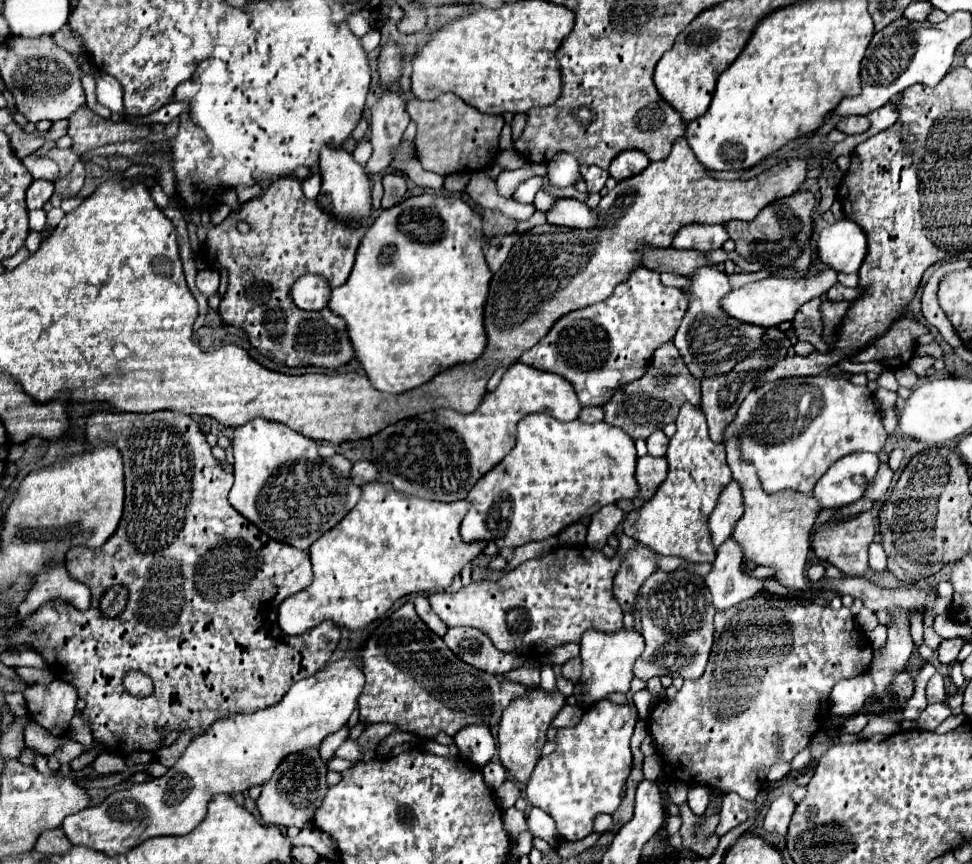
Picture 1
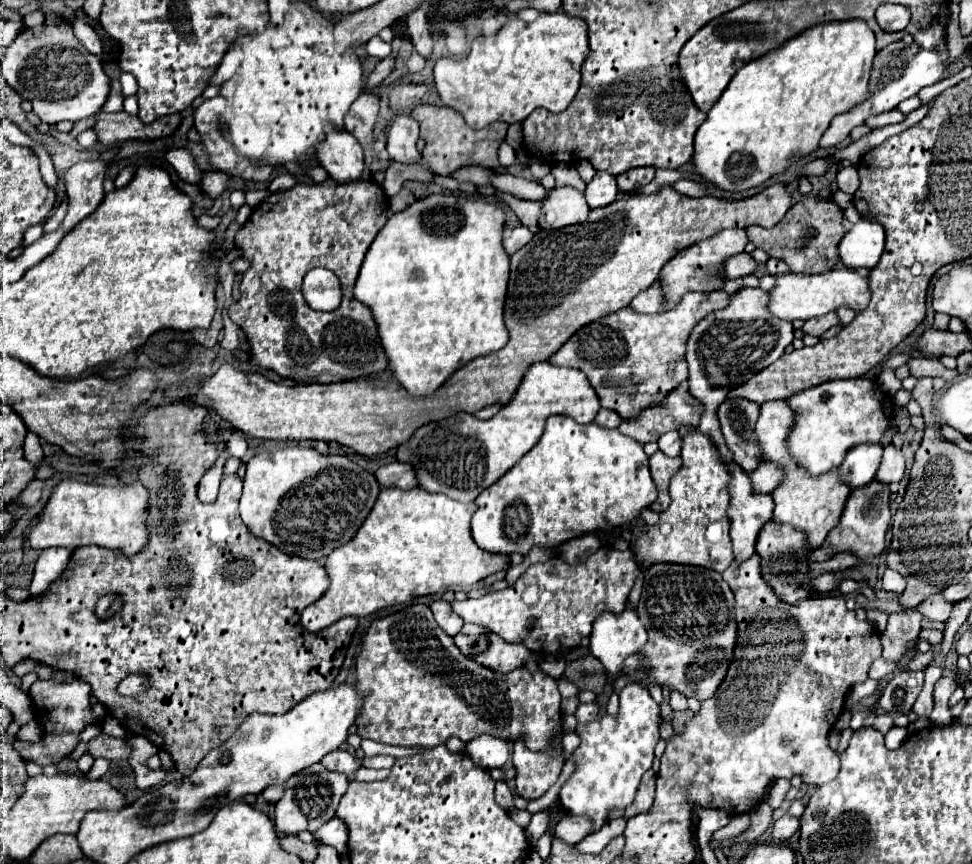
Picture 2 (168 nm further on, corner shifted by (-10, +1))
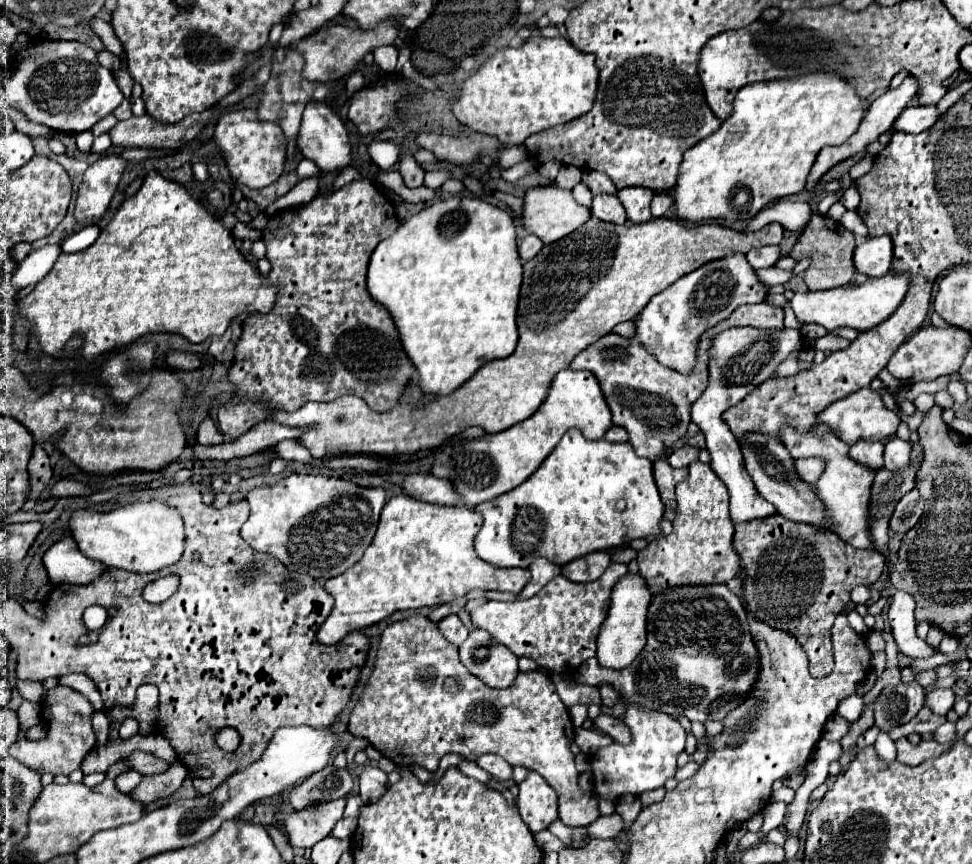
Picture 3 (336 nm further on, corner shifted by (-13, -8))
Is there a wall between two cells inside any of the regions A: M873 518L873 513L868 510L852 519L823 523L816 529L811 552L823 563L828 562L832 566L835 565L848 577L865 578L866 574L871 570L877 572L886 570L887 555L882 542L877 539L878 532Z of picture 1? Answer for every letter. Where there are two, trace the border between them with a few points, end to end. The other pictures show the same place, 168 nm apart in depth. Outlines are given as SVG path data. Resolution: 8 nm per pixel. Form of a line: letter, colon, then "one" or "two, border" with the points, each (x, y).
A: two, border (876, 539), (868, 545), (868, 564), (871, 569)

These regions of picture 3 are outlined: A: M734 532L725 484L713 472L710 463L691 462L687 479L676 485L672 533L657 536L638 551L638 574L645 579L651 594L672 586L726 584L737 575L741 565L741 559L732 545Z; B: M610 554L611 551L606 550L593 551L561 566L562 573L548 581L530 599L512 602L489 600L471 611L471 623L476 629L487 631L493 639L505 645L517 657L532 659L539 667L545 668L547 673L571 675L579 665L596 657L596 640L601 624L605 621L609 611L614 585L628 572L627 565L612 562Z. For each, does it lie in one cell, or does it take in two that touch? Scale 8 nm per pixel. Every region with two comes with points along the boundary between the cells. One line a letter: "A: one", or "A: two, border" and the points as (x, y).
A: one
B: two, border (611, 561), (599, 576), (588, 582), (576, 582), (560, 575)

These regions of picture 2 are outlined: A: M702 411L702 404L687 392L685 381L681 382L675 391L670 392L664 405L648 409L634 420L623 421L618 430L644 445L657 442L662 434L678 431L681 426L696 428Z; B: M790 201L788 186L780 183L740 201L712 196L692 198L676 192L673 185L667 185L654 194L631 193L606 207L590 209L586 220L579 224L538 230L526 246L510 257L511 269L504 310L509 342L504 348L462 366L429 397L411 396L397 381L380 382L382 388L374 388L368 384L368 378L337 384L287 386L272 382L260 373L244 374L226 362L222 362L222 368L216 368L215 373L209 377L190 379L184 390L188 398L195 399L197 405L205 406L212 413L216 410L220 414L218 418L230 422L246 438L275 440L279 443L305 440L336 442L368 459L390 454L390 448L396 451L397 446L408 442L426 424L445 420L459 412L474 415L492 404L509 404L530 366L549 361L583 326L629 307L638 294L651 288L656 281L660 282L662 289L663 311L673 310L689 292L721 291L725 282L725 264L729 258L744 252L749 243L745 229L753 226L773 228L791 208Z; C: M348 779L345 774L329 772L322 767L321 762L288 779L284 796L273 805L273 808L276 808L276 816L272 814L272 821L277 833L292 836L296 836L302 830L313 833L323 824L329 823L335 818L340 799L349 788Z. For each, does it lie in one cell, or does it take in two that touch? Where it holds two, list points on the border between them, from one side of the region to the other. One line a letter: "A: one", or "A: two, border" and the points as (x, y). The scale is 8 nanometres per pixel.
A: one
B: two, border (744, 229), (724, 228), (681, 249), (661, 268), (657, 280)
C: one

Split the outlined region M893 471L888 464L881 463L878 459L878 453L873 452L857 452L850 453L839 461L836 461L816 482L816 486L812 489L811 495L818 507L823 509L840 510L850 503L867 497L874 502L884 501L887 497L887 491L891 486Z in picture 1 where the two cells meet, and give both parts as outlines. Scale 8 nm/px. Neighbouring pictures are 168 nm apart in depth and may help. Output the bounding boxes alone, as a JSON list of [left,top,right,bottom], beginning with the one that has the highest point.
[[811,453,880,510],[865,463,893,502]]

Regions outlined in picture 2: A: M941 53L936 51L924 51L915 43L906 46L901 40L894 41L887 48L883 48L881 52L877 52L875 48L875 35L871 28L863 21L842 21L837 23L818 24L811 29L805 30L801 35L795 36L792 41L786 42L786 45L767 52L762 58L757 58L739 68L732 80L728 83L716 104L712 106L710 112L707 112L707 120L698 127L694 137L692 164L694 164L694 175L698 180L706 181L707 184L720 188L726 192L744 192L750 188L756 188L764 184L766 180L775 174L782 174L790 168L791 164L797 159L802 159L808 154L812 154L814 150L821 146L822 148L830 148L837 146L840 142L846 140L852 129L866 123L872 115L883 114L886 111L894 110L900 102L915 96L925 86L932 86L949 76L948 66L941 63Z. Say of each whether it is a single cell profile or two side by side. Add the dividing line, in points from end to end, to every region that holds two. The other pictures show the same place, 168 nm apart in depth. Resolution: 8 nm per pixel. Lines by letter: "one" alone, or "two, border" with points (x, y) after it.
A: two, border (877, 52), (868, 82), (870, 94), (857, 106), (836, 115), (819, 138), (819, 145)

